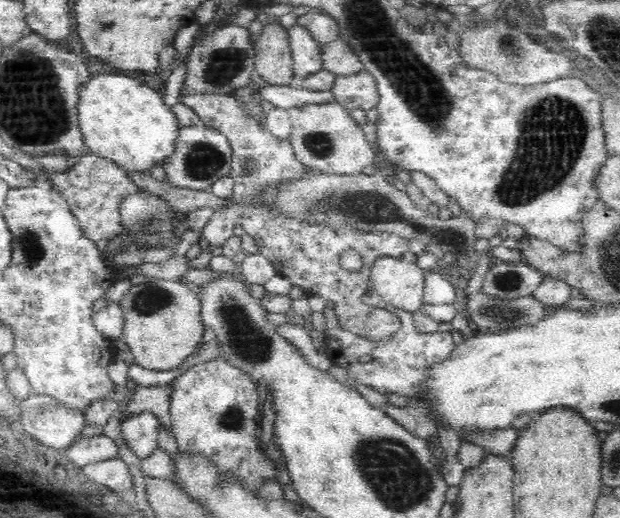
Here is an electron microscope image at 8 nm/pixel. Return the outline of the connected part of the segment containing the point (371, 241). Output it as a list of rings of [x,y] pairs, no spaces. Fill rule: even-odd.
[[[183,86],[179,100],[188,105],[199,114],[204,126],[211,127],[221,131],[232,148],[232,164],[230,177],[233,179],[233,191],[226,197],[224,206],[221,206],[214,212],[209,219],[209,223],[202,229],[204,238],[210,246],[222,246],[231,235],[236,225],[240,225],[247,235],[251,235],[256,242],[258,254],[267,258],[277,274],[284,276],[292,285],[302,287],[307,295],[323,297],[325,301],[334,303],[334,314],[340,323],[340,326],[347,332],[359,335],[362,338],[379,340],[381,338],[391,337],[401,327],[401,322],[397,313],[390,309],[383,309],[377,306],[366,304],[362,301],[362,295],[370,291],[370,269],[379,257],[402,258],[404,253],[409,252],[409,239],[395,233],[387,232],[365,232],[361,229],[355,229],[351,226],[327,226],[327,224],[317,224],[315,220],[305,220],[299,216],[289,216],[283,214],[277,206],[269,204],[259,204],[259,199],[263,196],[269,196],[272,192],[281,192],[284,186],[289,186],[302,178],[310,175],[311,169],[295,156],[291,141],[289,138],[280,139],[274,133],[268,130],[263,119],[258,119],[250,114],[245,102],[241,102],[235,93],[217,92],[211,93],[205,90],[189,90]],[[343,251],[355,251],[363,259],[363,267],[359,271],[348,271],[341,266],[341,253]]]

